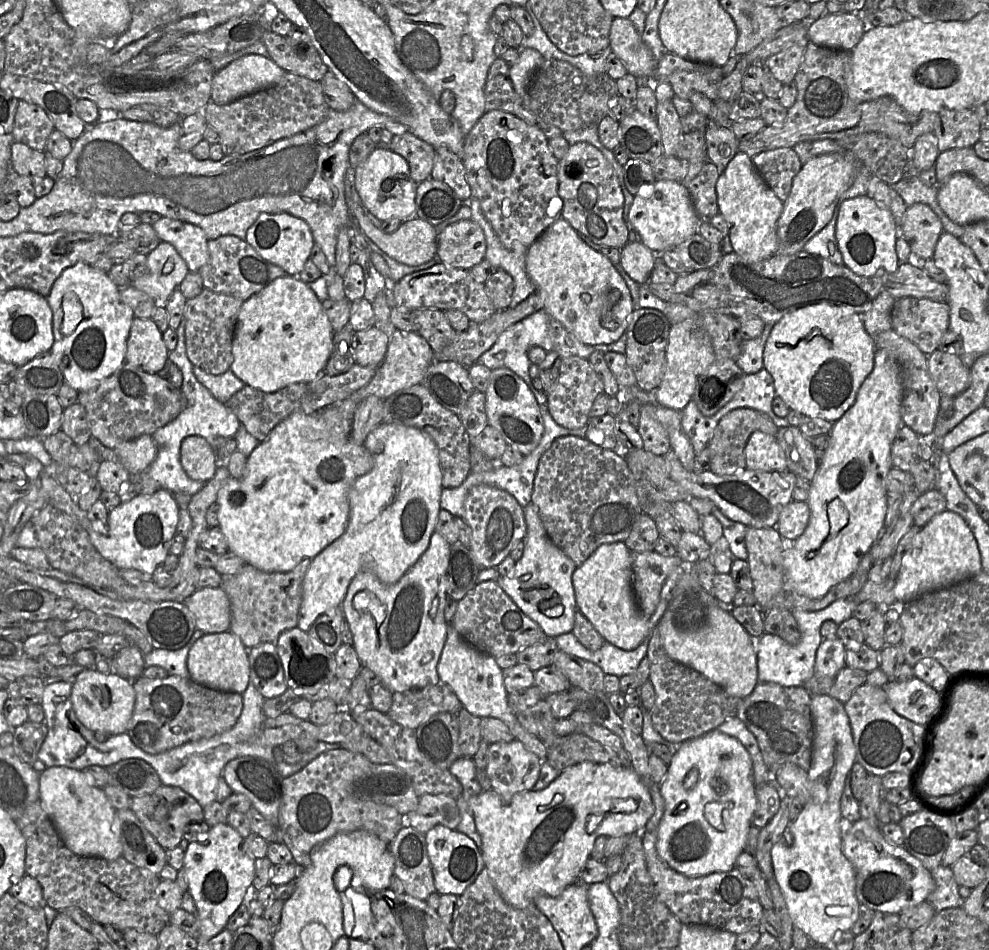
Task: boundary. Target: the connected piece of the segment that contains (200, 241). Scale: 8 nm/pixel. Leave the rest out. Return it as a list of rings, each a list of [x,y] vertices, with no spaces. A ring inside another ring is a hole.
[[[164,216],[152,226],[161,241],[174,246],[189,271],[198,271],[209,259],[208,238],[200,227]]]

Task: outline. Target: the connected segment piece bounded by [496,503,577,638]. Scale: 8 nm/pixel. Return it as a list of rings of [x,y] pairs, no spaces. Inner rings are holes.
[[[529,503],[523,510],[527,526],[523,555],[513,570],[496,582],[549,637],[555,638],[571,632],[574,626],[577,605],[572,574],[577,565],[548,537],[536,505]]]

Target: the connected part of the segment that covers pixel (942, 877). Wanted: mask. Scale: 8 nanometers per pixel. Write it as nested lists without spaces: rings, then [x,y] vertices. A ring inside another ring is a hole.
[[[940,865],[930,870],[930,873],[934,879],[935,887],[926,901],[935,911],[963,907],[965,900],[959,894],[959,885],[953,876],[951,867]]]

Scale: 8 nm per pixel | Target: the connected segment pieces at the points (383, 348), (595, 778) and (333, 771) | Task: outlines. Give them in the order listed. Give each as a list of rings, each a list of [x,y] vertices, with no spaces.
[[[375,326],[355,331],[351,342],[355,364],[378,366],[385,357],[389,341],[390,336]]]
[[[582,762],[566,768],[548,787],[541,791],[529,790],[511,796],[503,796],[491,790],[482,791],[480,794],[472,797],[468,805],[472,812],[476,829],[481,837],[480,851],[485,863],[485,869],[488,871],[495,888],[505,902],[518,909],[524,909],[534,904],[535,898],[539,895],[551,897],[560,895],[569,885],[578,881],[579,874],[590,859],[591,851],[598,837],[640,834],[654,813],[654,804],[649,788],[631,767],[624,768],[621,766],[614,768],[608,764],[596,764],[592,762]]]
[[[339,748],[319,754],[301,770],[284,778],[277,840],[288,847],[295,864],[306,868],[313,850],[339,833],[366,831],[388,845],[395,839],[404,826],[404,816],[394,807],[358,797],[358,781],[372,764],[360,753]]]

